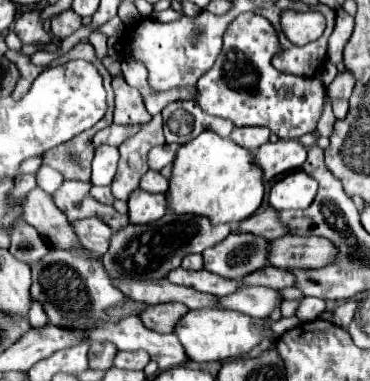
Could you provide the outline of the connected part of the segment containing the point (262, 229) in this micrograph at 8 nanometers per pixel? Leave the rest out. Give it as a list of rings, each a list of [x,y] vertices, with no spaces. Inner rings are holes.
[[[268,207],[262,213],[256,213],[252,217],[248,217],[246,221],[238,223],[238,231],[244,233],[254,233],[254,235],[262,235],[266,239],[274,239],[274,237],[282,237],[286,233],[290,233],[284,225],[280,225],[278,221],[278,211]]]

